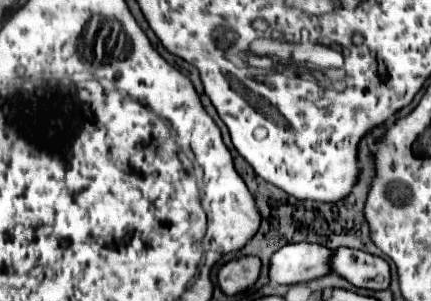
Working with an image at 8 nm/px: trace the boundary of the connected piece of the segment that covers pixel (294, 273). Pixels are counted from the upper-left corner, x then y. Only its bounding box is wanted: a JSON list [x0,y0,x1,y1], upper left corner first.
[269,243,333,285]

